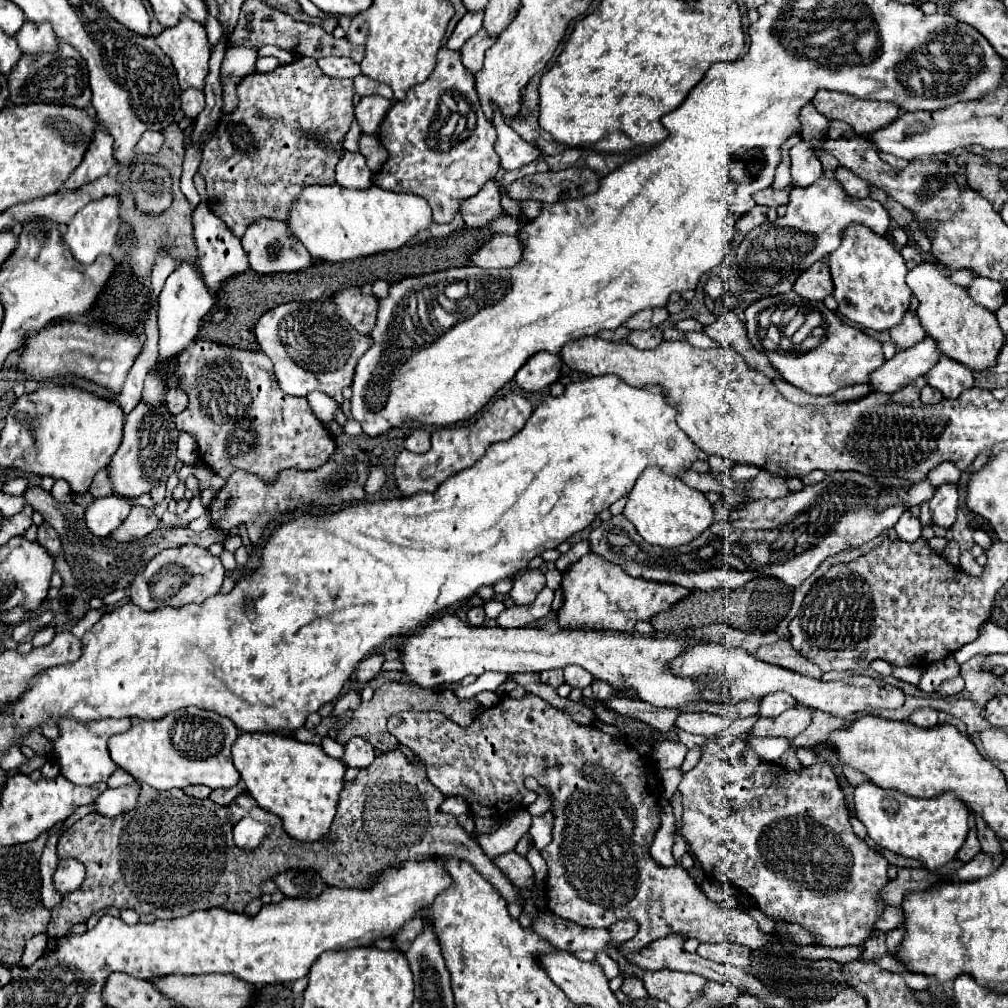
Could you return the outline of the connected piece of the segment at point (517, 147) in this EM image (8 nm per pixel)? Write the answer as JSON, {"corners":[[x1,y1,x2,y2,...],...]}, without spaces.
{"corners":[[499,111,493,113,493,127,497,129,497,143,495,143,495,151,501,157,501,167,505,171,511,169,521,169,523,165,529,165,531,161,541,157,541,151,533,145,527,143,525,139,521,139,499,115]]}

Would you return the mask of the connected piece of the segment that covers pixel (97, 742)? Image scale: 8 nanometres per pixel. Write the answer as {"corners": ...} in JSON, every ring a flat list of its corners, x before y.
{"corners":[[73,719,59,721,59,737,53,741,53,761,59,759,59,769,65,779,77,785,93,785,99,781,107,781,117,765,111,761,107,751,107,739,115,733,125,733,131,727,129,719,101,719,79,723]]}

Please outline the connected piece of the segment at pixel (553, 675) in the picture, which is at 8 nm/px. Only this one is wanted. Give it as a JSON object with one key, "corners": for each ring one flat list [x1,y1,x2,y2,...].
{"corners":[[561,669,559,671,543,671,543,673,539,673,539,677,541,677,543,683,547,683,547,685,551,685,555,689,563,683,563,671]]}

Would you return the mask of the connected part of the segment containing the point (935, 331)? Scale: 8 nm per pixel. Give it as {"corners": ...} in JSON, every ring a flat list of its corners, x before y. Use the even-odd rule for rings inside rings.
{"corners":[[919,263,919,267,909,271,907,285,919,299,917,315,923,329,931,339,935,339,941,353,963,363,971,371,987,373,995,365,997,355,1005,343,1003,331,997,325,995,315,985,307,975,305,973,299,967,295,965,287,953,285,937,263]]}

